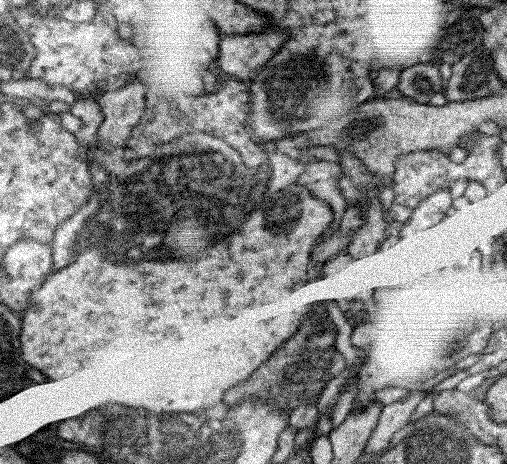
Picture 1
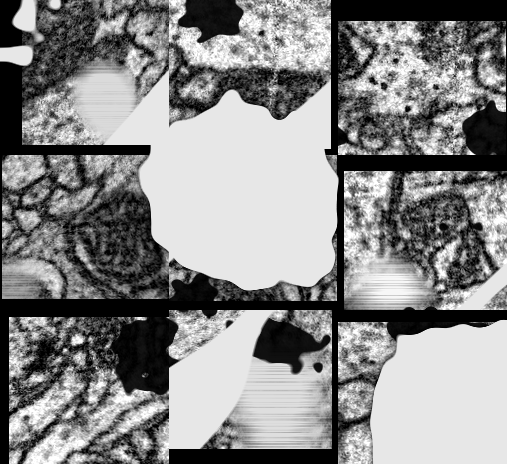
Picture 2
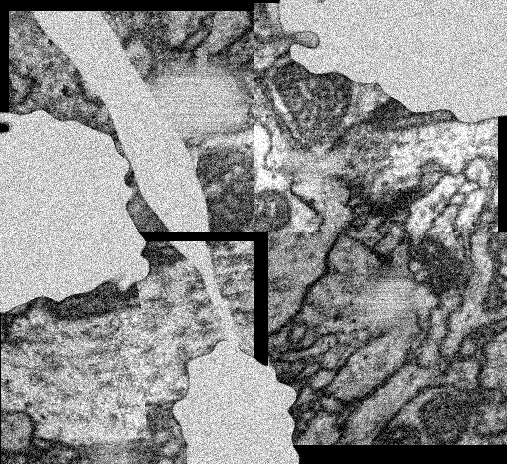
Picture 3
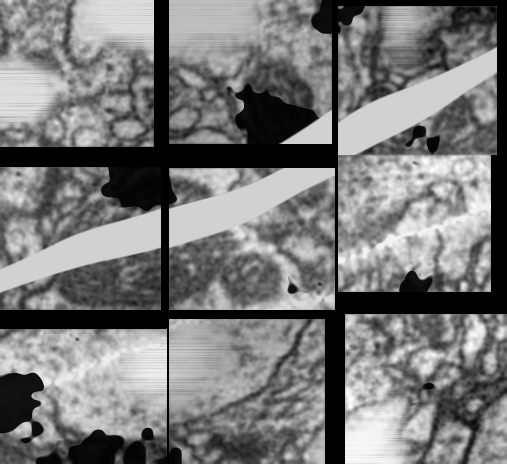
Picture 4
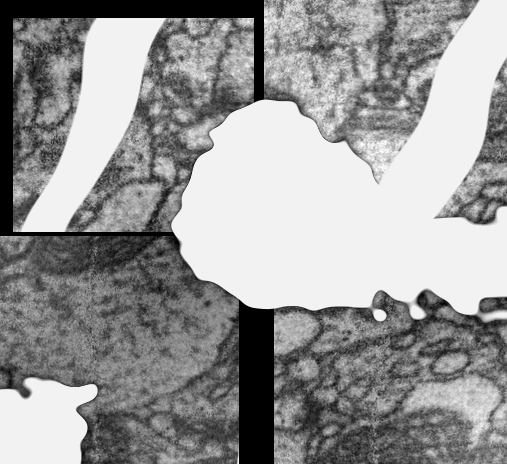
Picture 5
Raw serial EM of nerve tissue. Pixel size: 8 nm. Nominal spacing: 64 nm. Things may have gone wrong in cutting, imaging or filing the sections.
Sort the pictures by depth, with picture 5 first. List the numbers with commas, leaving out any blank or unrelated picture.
5, 4, 3, 2, 1

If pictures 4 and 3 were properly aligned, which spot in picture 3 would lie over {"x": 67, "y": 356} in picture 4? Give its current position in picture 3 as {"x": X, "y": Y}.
{"x": 52, "y": 361}

